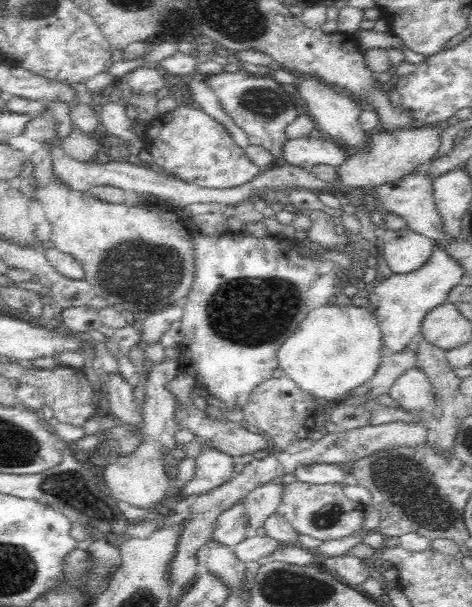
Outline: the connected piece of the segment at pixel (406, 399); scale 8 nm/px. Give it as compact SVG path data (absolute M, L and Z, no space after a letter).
M417 366L406 369L402 376L398 376L389 395L399 401L401 407L412 410L413 413L434 402L430 380Z

